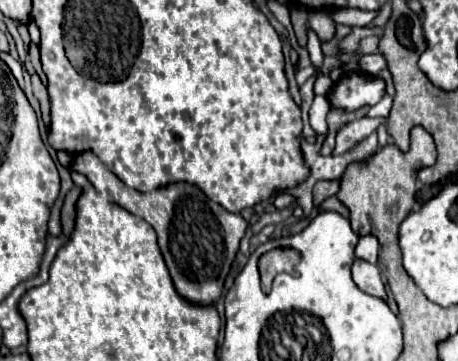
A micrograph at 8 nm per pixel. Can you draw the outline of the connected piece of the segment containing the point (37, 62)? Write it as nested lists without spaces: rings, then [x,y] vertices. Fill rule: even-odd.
[[[31,43],[29,46],[28,56],[29,56],[30,62],[33,64],[35,72],[40,77],[44,86],[47,87],[47,78],[46,78],[46,75],[44,74],[44,72],[42,70],[39,48],[37,46],[35,46],[35,44],[33,44],[33,43]]]

